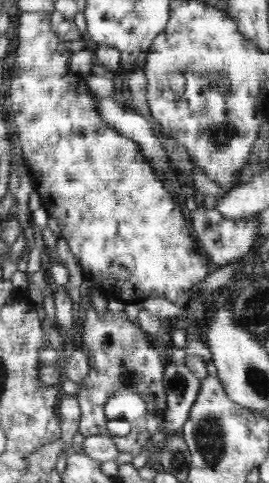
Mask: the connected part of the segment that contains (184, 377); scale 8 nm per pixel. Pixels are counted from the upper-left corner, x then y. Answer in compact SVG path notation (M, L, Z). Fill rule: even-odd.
M169 362L163 375L166 393L166 411L162 430L171 435L181 434L184 423L189 419L190 409L201 389L199 380L185 364Z

